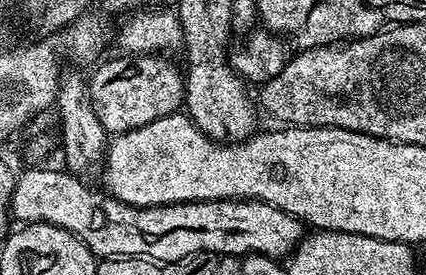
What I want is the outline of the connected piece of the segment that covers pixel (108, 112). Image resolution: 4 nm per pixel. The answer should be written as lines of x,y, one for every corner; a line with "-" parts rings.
160,53
155,54
134,54
132,56
117,56
110,62
105,62
97,71
94,72
93,78
88,79
89,99
95,108
95,116
99,118
99,124
110,135
116,136
134,130
143,128
143,124
151,124
168,114
178,113
182,109
185,101
185,79
182,71
177,71
177,66
173,62
168,62
168,57

